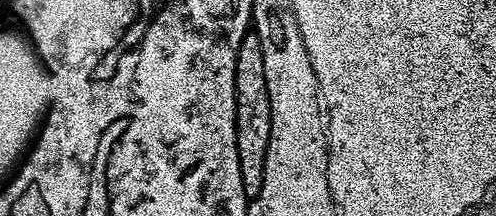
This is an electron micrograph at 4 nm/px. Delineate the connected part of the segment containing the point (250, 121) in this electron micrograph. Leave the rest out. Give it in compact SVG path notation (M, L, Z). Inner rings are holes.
M256 33L243 37L235 61L235 145L239 149L239 173L243 173L245 198L253 199L263 189L263 169L267 161L267 144L271 141L271 97L267 97L267 69L263 69L261 38Z

